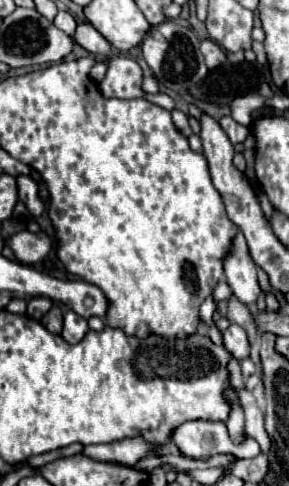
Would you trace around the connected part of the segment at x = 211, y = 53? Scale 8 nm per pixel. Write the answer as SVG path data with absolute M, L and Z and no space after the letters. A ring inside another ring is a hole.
M210 39L202 41L202 47L200 47L200 49L202 49L202 55L204 55L204 59L206 59L208 69L216 69L220 63L226 61L226 55L224 55L222 47L216 45L216 43L210 41Z

